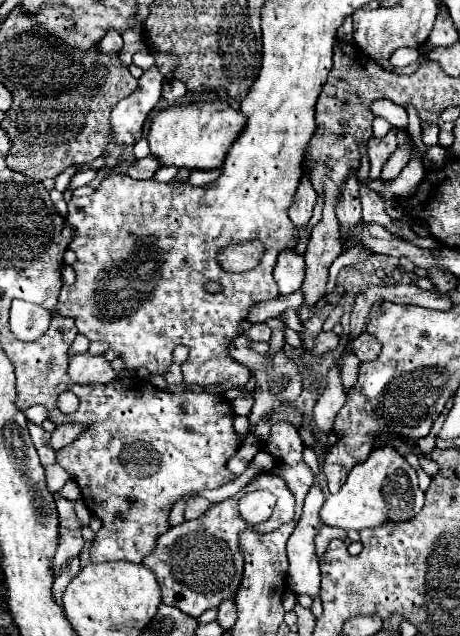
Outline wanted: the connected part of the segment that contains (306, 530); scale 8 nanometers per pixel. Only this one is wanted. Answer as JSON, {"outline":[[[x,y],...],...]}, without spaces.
{"outline":[[[311,487],[311,491],[305,497],[305,505],[303,505],[303,513],[301,519],[295,527],[295,531],[291,533],[289,541],[287,541],[287,557],[289,557],[289,585],[297,595],[309,595],[309,597],[319,597],[319,587],[321,587],[321,571],[319,571],[319,559],[315,555],[315,545],[313,545],[313,537],[319,533],[321,527],[321,505],[325,503],[325,497],[321,493],[321,489]]]}

